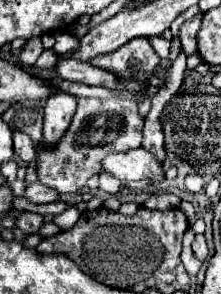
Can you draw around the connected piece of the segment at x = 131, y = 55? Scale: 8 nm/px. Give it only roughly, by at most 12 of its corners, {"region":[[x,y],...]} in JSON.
{"region":[[149,38],[131,42],[91,64],[125,80],[147,82],[161,58]]}

